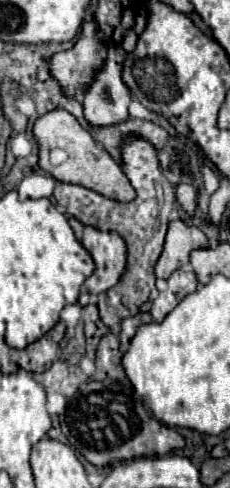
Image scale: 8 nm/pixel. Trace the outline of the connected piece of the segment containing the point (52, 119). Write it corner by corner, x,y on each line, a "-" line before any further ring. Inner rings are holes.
54,110
54,112
48,112
46,116
40,116
36,122
34,122
34,138
38,142
38,164
42,170
46,170
48,174
52,174
58,182
68,182
68,184
80,184
84,188
90,188
106,198
112,198
112,200
118,200
118,202
130,202
134,200
136,192
130,184
130,180
126,178
124,170
120,168
120,164
116,164
106,150
98,148
94,138
78,124
78,120
74,120
74,116
70,116
70,112
66,110
-
52,148
62,148
68,152
68,160
60,166
52,166
50,164
50,150

